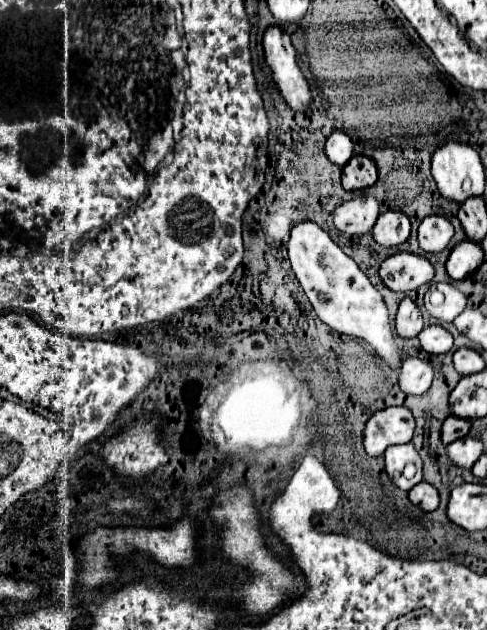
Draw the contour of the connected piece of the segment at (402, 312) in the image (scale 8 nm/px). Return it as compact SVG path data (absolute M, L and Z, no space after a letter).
M403 297L403 301L399 303L395 327L397 327L397 335L401 337L417 337L417 333L423 329L421 311L411 297Z

